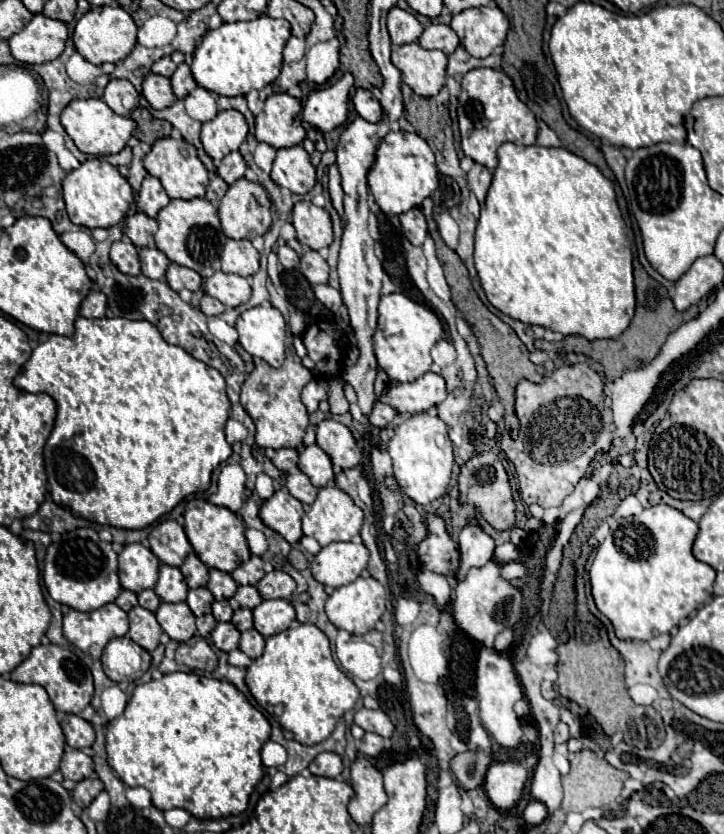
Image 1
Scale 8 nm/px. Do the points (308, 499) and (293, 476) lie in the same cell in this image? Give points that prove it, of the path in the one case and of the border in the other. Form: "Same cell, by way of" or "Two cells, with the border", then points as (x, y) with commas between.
Same cell, by way of (294, 490)

